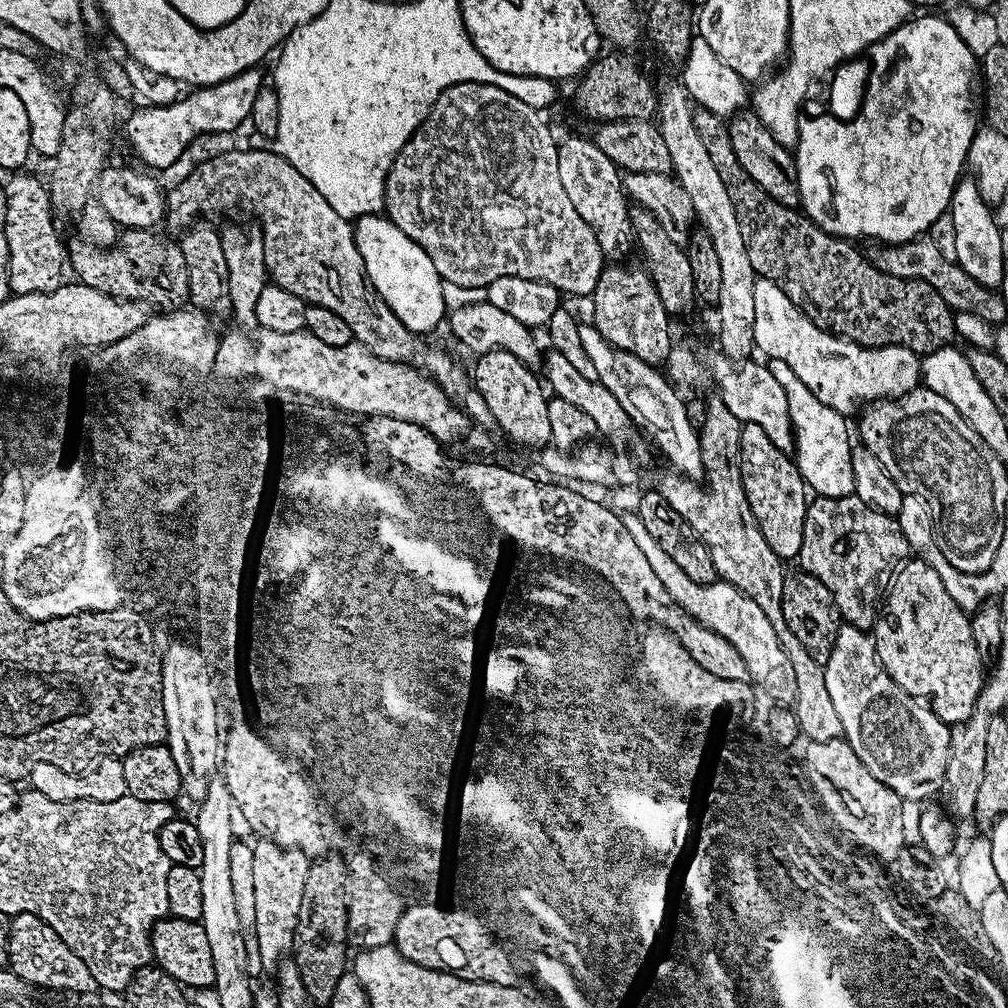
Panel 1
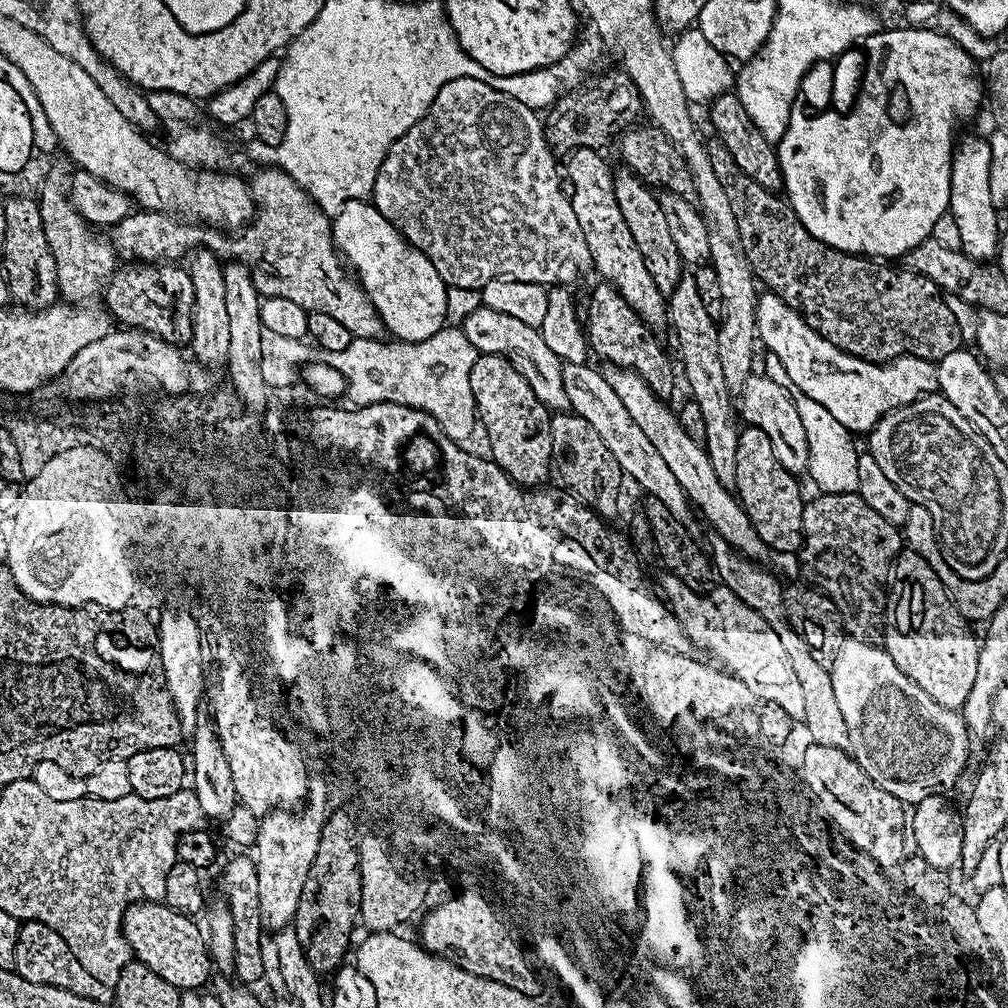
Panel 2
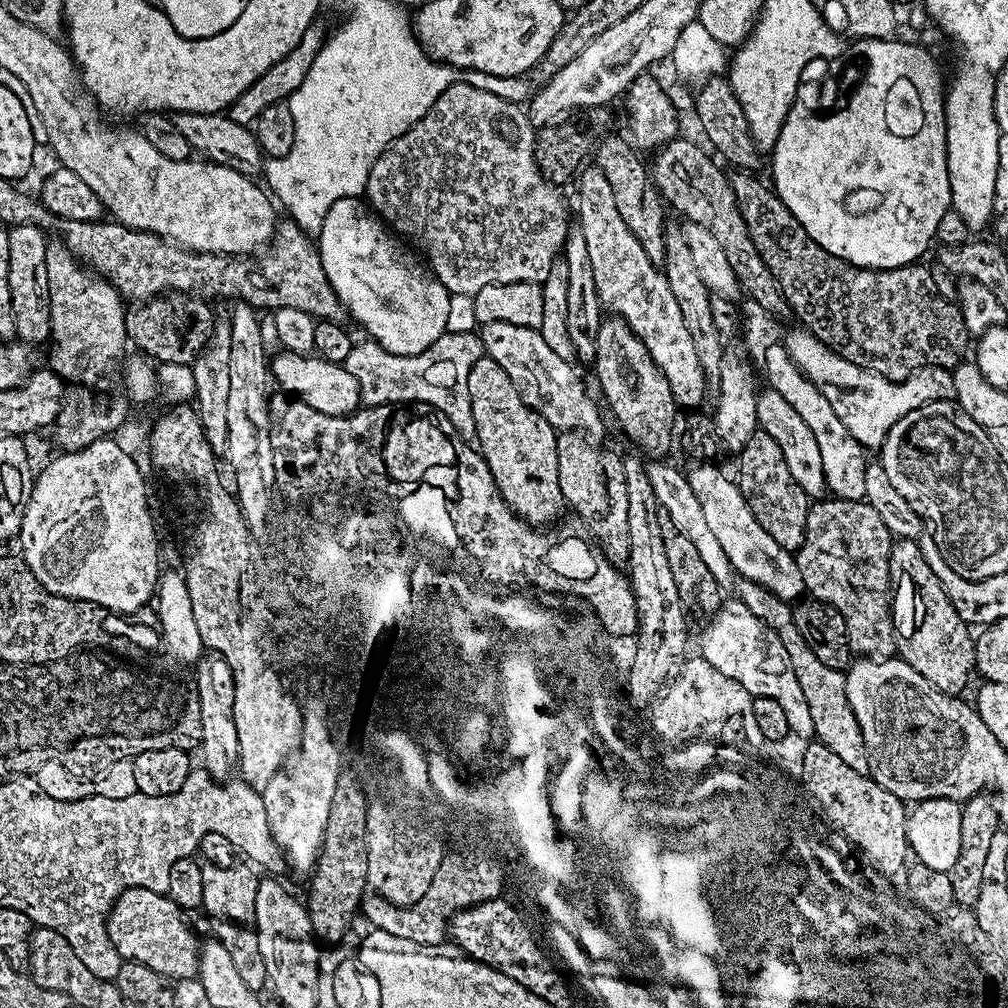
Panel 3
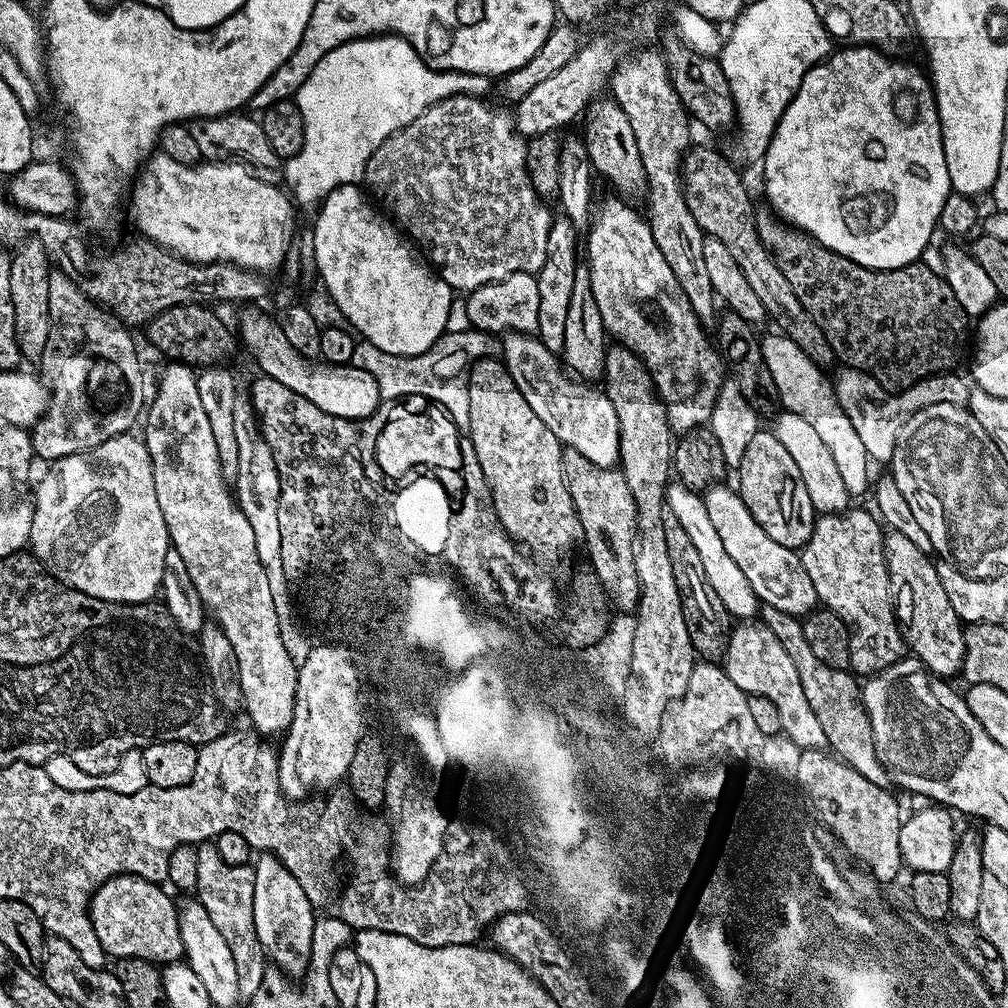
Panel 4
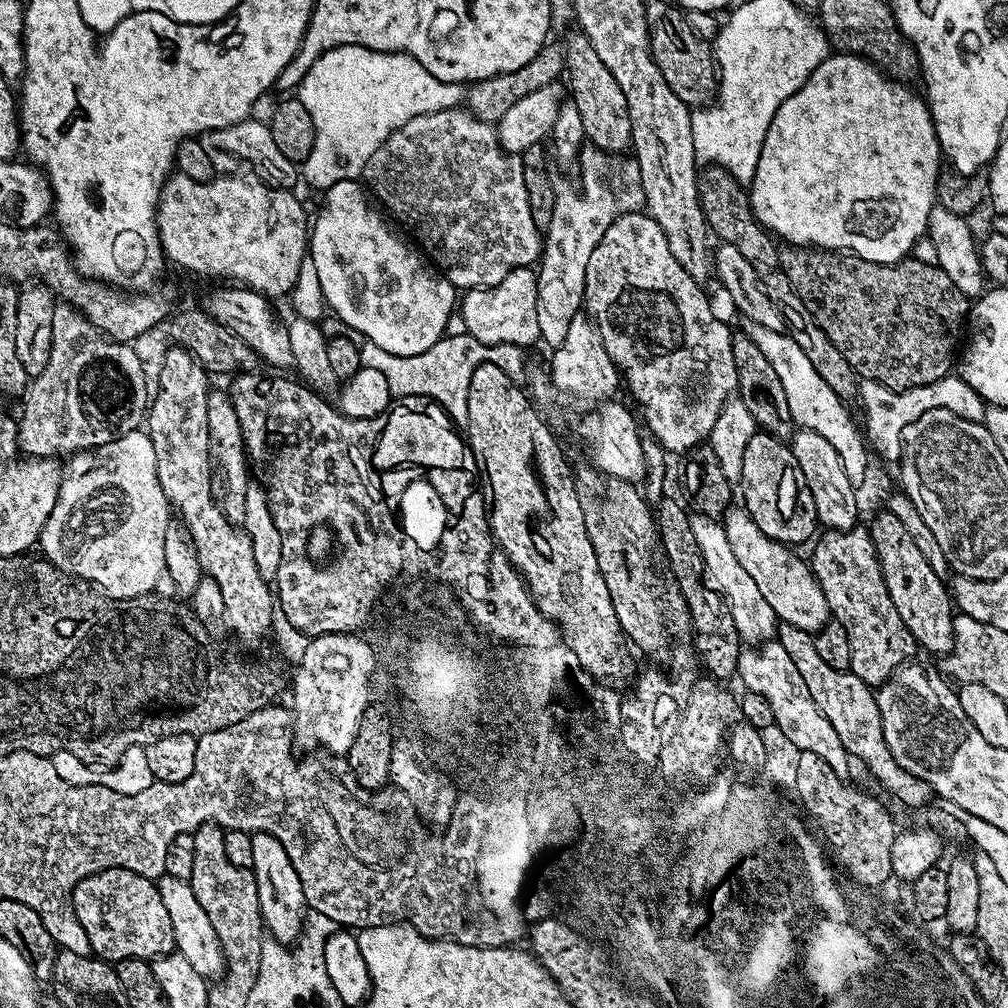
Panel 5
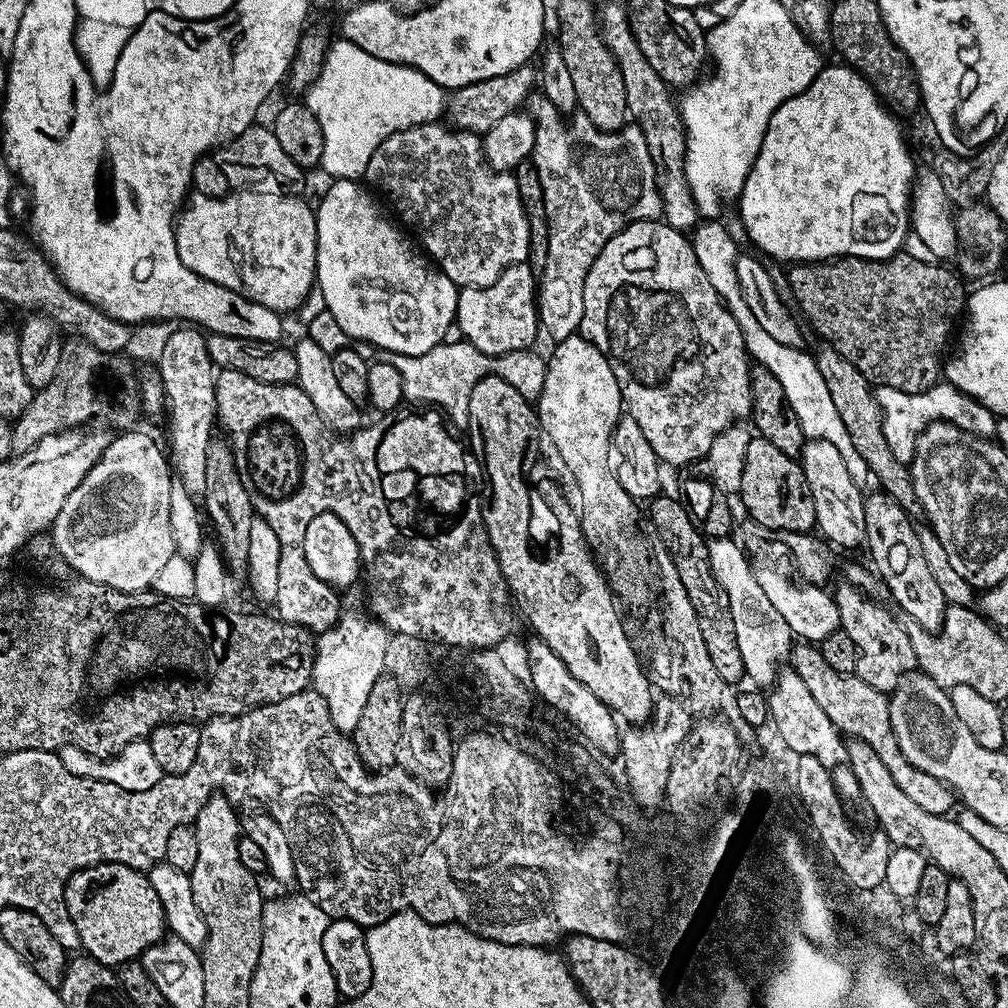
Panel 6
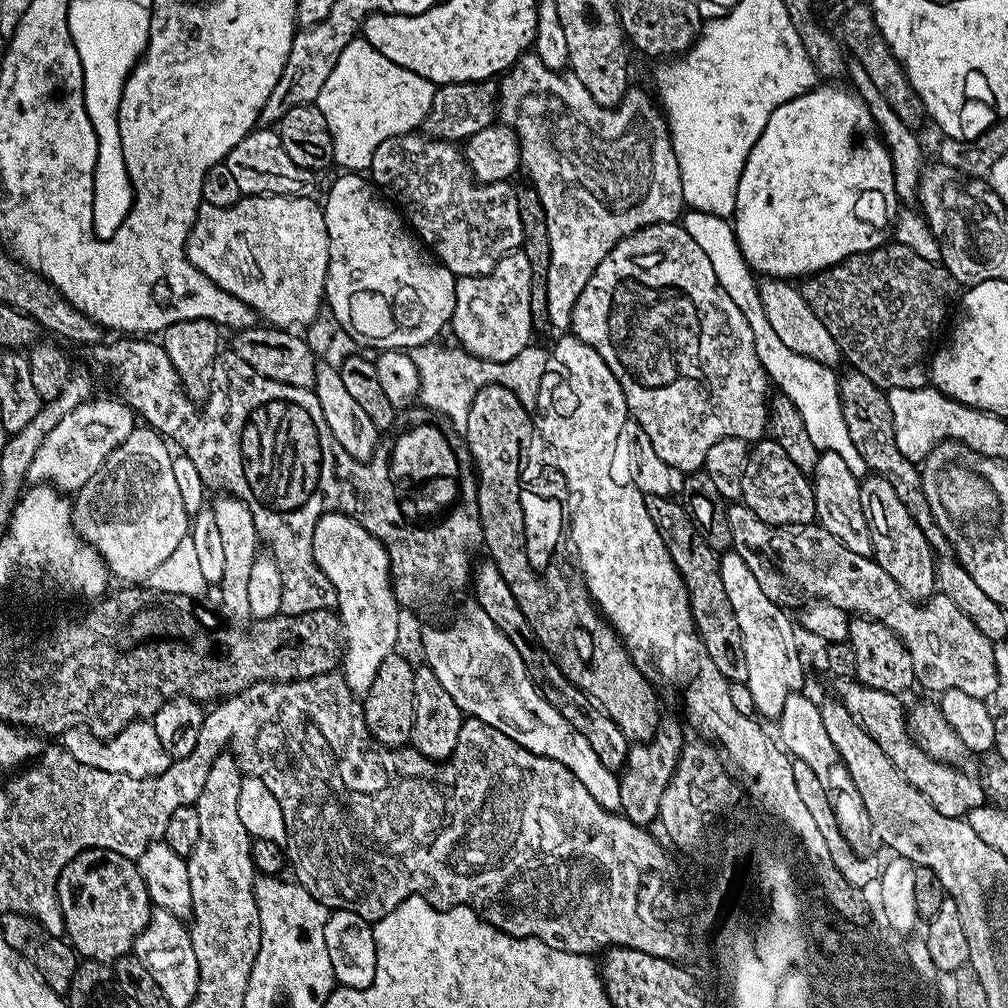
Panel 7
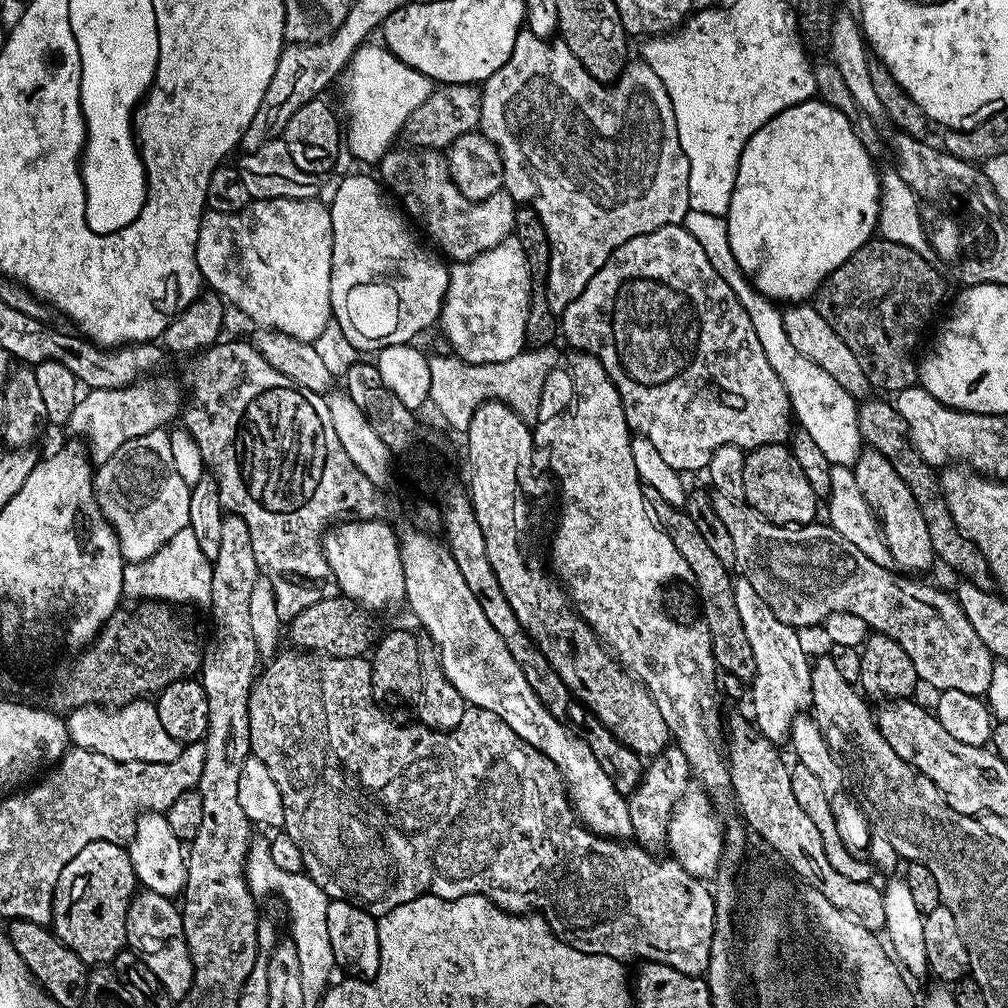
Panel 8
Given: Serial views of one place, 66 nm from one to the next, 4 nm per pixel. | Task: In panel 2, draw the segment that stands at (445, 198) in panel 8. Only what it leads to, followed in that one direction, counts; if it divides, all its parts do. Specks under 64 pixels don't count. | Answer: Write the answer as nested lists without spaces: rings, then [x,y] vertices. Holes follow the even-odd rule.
[[[454,78],[446,82],[442,90],[438,90],[434,102],[428,107],[428,113],[418,122],[414,122],[414,126],[410,126],[410,130],[406,130],[406,134],[402,134],[402,138],[398,138],[390,146],[371,190],[371,203],[375,204],[377,210],[403,234],[409,244],[413,244],[419,252],[426,254],[426,258],[430,258],[430,262],[434,262],[434,270],[438,270],[449,289],[479,290],[491,280],[521,280],[556,286],[561,282],[572,282],[568,280],[576,280],[584,271],[592,268],[590,246],[586,246],[586,238],[582,238],[582,226],[578,226],[574,206],[562,183],[561,169],[560,172],[556,169],[557,157],[553,155],[544,137],[545,125],[541,117],[539,120],[536,116],[539,116],[537,109],[522,106],[518,98],[510,98],[510,94],[506,94],[501,88],[478,82],[478,78]]]

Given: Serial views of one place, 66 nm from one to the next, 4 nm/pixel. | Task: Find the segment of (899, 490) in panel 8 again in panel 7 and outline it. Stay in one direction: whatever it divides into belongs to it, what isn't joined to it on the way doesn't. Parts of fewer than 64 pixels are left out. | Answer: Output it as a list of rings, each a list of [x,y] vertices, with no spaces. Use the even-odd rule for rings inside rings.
[[[869,474],[860,480],[860,497],[862,510],[868,519],[868,529],[872,531],[872,550],[874,559],[911,600],[923,602],[937,591],[936,566],[937,557],[928,544],[926,535],[922,534],[918,522],[898,498],[894,486],[886,478]]]

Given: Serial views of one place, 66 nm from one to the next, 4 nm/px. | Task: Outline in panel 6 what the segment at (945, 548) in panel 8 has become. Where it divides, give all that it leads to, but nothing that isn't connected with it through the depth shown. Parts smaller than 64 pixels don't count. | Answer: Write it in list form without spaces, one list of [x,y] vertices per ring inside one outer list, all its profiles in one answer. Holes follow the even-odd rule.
[[[827,346],[820,347],[814,352],[816,365],[824,379],[830,400],[834,402],[842,418],[842,426],[846,426],[846,434],[850,434],[850,442],[854,442],[854,450],[862,454],[862,462],[866,462],[869,473],[880,483],[877,485],[883,492],[890,498],[894,498],[894,502],[902,505],[913,520],[921,519],[924,516],[924,507],[918,502],[918,494],[914,494],[912,473],[909,465],[898,462],[898,458],[894,458],[890,450],[890,442],[886,442],[884,409],[881,401],[879,399],[876,401],[876,396],[872,393],[873,385],[860,373],[858,366],[854,366],[854,362],[842,358],[838,350]]]

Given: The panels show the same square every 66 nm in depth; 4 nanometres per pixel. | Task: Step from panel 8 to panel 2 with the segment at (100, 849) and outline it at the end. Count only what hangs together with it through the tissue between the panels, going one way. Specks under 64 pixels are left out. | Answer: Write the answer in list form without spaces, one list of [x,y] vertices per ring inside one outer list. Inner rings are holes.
[[[155,900],[129,904],[124,911],[124,937],[135,959],[142,961],[154,974],[166,978],[170,986],[181,990],[200,990],[214,972],[205,933],[190,916],[176,912],[170,905]]]

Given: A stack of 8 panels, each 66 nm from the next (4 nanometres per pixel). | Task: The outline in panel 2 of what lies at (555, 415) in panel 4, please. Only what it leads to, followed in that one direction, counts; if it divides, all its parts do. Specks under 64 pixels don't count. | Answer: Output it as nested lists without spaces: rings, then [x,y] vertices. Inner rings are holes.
[[[477,306],[468,317],[462,321],[466,338],[470,338],[470,346],[476,348],[477,353],[491,354],[506,358],[526,378],[530,390],[550,410],[564,410],[568,408],[566,390],[562,382],[564,373],[562,361],[542,342],[542,334],[538,328],[526,326],[526,322],[518,322],[518,318],[510,318],[510,314],[498,314],[498,310],[490,310]]]

